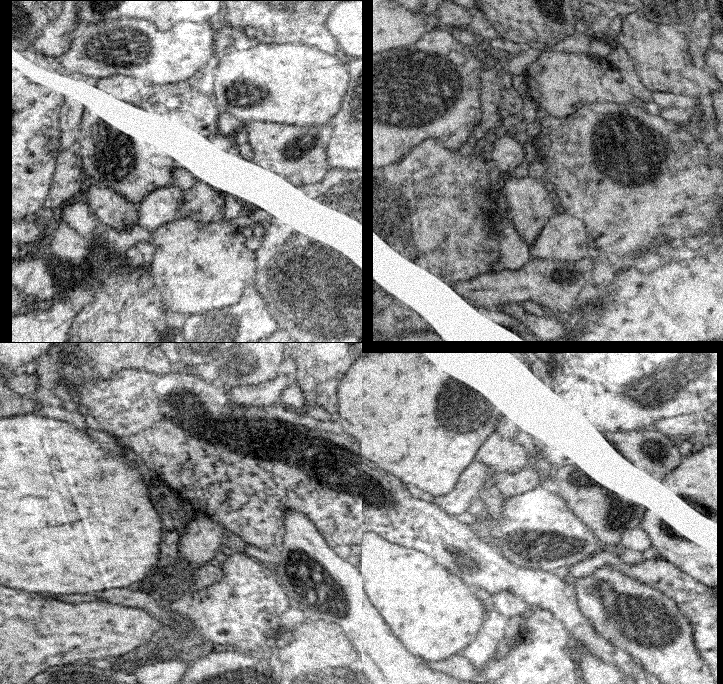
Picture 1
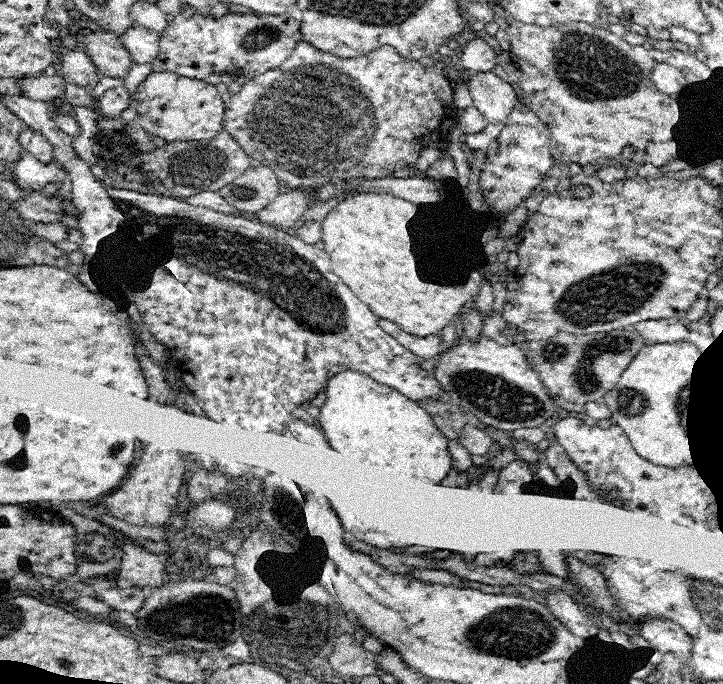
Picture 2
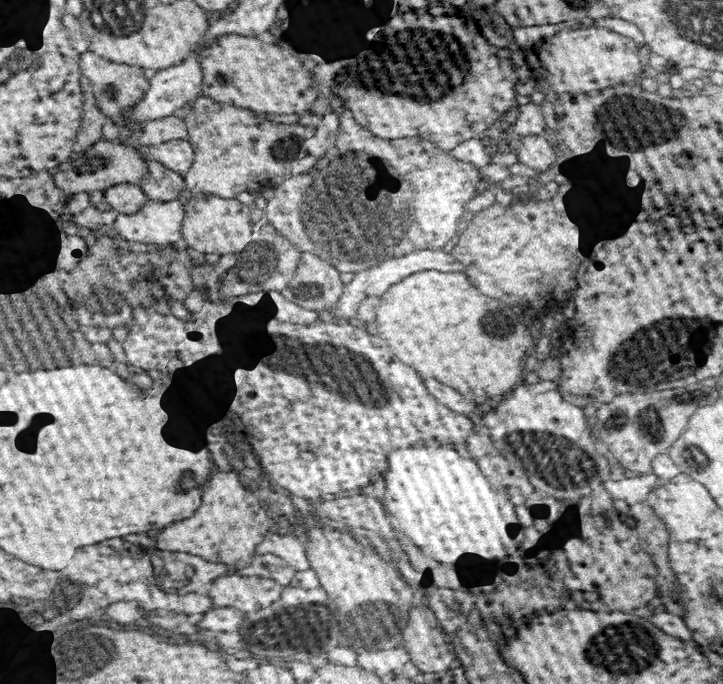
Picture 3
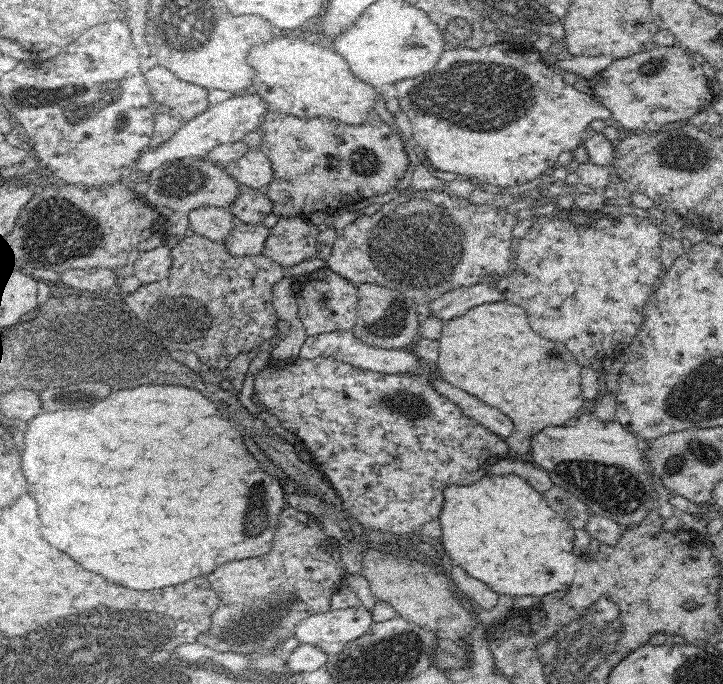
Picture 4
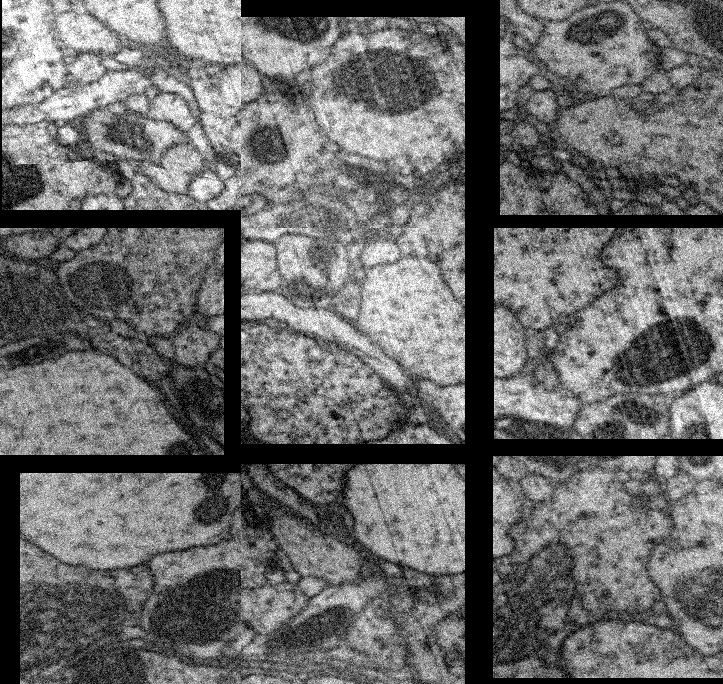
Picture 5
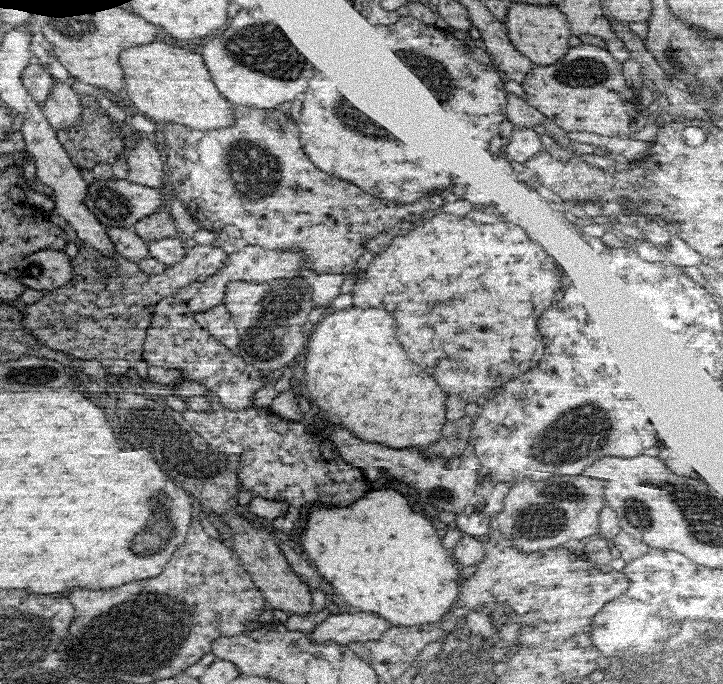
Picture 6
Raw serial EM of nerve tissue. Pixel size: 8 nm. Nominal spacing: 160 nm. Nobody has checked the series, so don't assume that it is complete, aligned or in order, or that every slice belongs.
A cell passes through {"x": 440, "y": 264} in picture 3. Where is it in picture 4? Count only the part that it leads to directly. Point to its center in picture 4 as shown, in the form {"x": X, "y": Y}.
{"x": 449, "y": 307}

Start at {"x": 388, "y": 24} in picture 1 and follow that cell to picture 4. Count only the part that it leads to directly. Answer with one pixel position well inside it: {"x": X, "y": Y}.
{"x": 393, "y": 42}

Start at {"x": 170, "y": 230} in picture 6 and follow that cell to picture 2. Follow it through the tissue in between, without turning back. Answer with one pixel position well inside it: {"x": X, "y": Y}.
{"x": 105, "y": 50}

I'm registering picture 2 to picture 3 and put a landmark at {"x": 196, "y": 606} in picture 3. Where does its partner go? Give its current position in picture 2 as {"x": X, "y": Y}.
{"x": 115, "y": 580}

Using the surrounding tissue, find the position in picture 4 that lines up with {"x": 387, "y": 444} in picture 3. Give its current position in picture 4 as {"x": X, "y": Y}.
{"x": 456, "y": 481}

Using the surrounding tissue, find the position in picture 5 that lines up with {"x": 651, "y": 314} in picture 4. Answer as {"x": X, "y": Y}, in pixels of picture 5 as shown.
{"x": 602, "y": 275}

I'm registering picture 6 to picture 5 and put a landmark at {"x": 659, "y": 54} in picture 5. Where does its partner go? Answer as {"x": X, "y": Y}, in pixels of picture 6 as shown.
{"x": 632, "y": 107}

